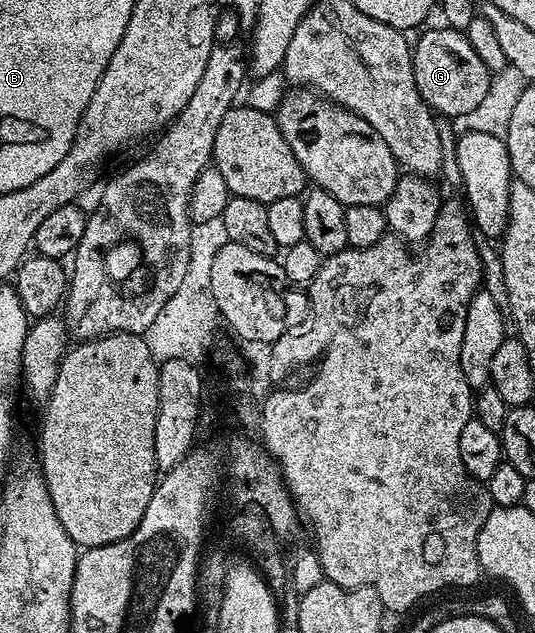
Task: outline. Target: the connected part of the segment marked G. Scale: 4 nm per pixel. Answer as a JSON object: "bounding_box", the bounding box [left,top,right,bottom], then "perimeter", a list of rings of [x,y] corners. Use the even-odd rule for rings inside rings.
{"bounding_box":[412,25,493,116],"perimeter":[[[439,25],[433,31],[419,32],[420,40],[412,47],[412,68],[418,93],[437,116],[466,116],[482,102],[491,87],[493,72],[482,65],[482,57],[474,53],[467,34],[453,27]]]}

